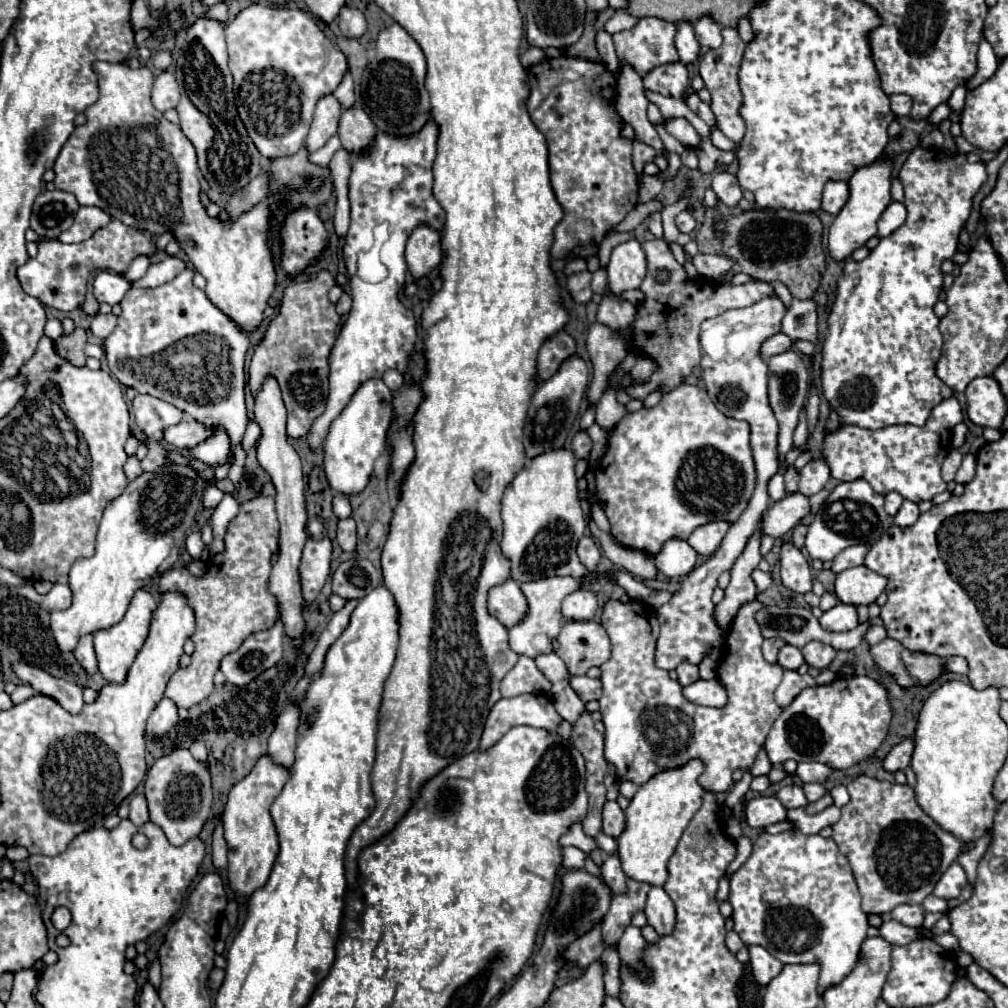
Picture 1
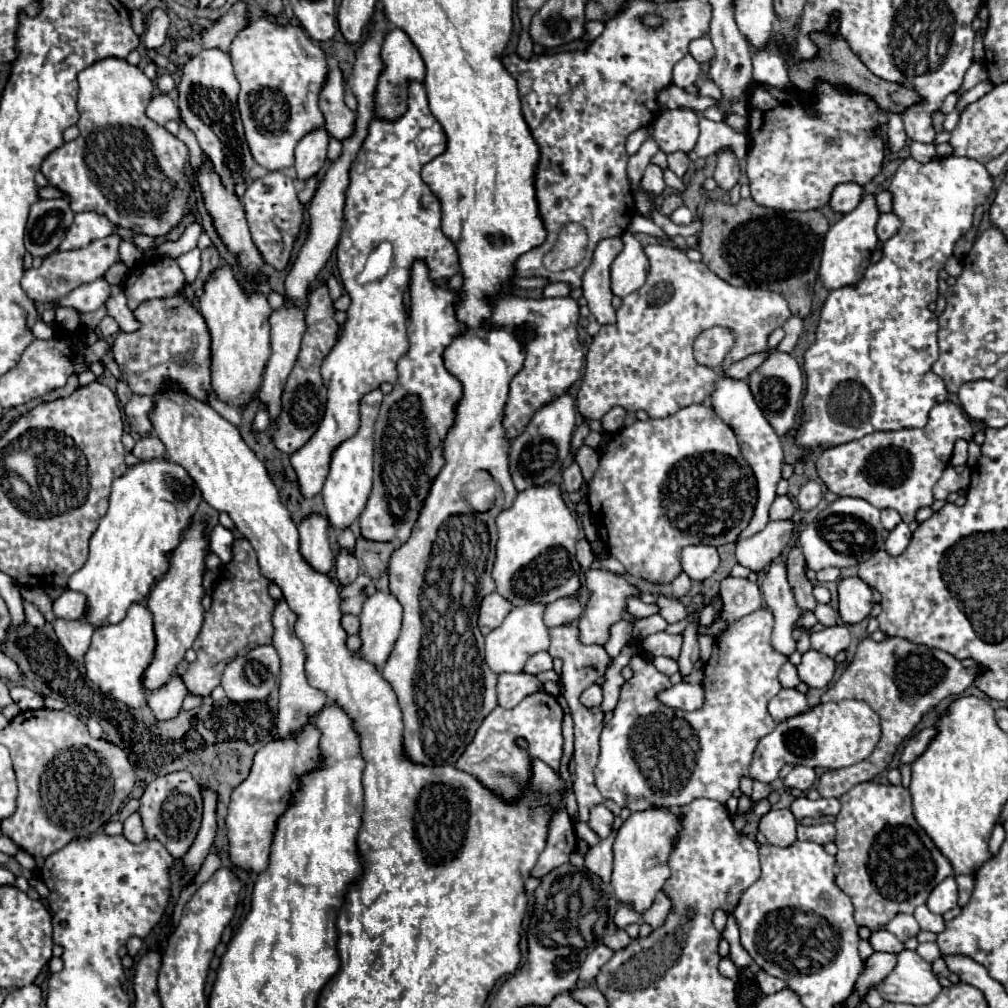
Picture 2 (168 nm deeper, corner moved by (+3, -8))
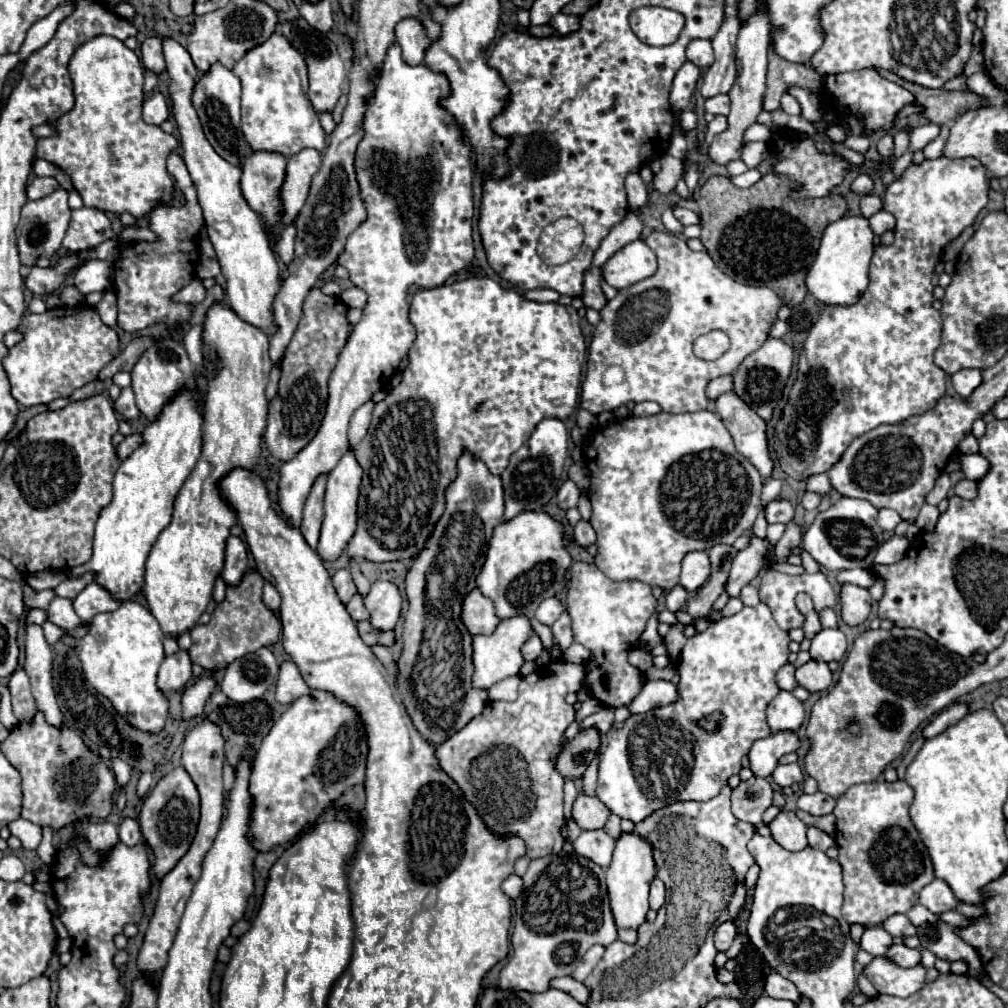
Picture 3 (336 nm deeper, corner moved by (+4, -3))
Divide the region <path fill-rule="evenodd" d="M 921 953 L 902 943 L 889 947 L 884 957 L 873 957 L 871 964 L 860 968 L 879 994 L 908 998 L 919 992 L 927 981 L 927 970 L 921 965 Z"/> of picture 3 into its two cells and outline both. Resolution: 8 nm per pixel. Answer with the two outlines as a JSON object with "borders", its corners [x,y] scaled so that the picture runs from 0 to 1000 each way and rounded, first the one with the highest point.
{"borders":[[[[897,936],[883,938],[877,949],[895,958],[895,960],[910,958],[910,956],[913,956],[915,950],[913,942],[902,940],[900,938],[897,938]]],[[[866,949],[864,956],[853,960],[872,986],[901,990],[912,984],[920,973],[920,962],[914,955],[904,960],[895,960],[878,949]]]]}

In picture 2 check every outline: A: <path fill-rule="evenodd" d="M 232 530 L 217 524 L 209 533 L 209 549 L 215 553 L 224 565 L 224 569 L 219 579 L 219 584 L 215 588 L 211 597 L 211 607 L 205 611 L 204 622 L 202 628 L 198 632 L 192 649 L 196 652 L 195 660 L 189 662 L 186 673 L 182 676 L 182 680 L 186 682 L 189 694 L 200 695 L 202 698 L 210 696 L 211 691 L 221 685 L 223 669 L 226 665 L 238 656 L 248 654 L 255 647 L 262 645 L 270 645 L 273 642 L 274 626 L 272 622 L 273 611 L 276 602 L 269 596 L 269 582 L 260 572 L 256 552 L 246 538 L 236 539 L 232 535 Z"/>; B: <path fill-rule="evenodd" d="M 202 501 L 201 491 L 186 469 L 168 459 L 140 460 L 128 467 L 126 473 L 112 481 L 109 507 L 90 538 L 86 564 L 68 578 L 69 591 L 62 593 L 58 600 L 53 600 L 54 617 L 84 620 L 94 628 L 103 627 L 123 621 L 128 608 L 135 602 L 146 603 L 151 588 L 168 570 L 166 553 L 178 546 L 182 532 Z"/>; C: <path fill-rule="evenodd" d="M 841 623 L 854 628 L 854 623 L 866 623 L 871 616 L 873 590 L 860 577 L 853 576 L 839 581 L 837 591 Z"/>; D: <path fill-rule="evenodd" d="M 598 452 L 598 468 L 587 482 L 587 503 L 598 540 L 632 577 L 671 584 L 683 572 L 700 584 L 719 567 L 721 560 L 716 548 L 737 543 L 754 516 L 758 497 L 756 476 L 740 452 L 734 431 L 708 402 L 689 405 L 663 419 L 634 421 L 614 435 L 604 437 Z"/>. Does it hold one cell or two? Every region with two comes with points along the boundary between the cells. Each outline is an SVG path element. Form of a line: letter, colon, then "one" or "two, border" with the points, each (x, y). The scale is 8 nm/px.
A: two, border (235, 540), (232, 543), (231, 560), (224, 566)
B: two, border (69, 590), (81, 592), (86, 597), (86, 610), (82, 617), (83, 619)
C: one
D: two, border (715, 548), (701, 543), (686, 546), (680, 552), (680, 566), (683, 571)

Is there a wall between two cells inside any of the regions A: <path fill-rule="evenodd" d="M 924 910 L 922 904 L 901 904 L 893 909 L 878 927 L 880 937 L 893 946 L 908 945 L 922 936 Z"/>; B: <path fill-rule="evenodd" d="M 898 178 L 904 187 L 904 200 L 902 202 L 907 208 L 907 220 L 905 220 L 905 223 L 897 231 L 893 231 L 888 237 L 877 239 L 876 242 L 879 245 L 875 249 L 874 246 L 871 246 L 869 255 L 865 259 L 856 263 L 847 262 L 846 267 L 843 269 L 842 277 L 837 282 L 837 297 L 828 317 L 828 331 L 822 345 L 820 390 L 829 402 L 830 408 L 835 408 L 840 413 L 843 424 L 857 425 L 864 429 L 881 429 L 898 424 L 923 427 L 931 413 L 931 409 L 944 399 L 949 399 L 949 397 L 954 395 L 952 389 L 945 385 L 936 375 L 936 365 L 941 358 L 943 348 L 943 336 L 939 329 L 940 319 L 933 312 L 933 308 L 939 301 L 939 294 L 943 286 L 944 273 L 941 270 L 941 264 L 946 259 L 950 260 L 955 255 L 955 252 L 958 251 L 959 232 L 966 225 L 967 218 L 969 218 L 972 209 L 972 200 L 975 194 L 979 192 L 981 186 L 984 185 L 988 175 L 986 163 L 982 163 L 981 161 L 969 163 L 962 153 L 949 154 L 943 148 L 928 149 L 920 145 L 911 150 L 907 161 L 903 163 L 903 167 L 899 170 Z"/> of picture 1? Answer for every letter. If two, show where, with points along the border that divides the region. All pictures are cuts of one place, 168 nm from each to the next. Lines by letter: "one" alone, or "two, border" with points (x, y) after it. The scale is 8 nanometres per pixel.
A: two, border (888, 917), (904, 924), (920, 929)
B: one

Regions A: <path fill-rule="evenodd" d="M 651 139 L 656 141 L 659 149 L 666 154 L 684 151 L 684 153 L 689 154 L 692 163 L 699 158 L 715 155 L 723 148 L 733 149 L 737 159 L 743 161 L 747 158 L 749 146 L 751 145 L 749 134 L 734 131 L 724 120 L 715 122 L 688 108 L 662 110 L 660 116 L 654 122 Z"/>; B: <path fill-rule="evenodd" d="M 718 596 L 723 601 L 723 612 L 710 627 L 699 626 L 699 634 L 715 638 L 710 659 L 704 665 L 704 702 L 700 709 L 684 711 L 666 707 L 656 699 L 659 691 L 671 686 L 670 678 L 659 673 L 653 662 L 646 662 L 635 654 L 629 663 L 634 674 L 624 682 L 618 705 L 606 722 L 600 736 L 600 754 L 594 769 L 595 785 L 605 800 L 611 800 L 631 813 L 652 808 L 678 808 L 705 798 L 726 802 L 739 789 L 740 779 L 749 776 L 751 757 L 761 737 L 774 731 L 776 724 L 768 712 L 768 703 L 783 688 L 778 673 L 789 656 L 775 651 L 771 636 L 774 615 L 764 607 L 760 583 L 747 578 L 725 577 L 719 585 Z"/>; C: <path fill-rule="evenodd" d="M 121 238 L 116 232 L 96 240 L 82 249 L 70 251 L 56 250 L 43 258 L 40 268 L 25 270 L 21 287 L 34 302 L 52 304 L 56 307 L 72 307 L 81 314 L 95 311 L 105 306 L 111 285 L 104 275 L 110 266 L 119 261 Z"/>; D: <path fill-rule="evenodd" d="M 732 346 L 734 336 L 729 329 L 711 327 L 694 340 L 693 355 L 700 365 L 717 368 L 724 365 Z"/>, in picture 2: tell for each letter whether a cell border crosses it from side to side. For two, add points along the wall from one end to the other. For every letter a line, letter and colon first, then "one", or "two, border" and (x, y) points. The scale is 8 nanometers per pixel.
A: two, border (700, 115), (698, 117), (697, 140), (689, 154)
B: two, border (763, 607), (736, 618), (714, 637)
C: two, border (103, 277), (99, 276), (94, 280), (76, 286), (52, 304)
D: one

